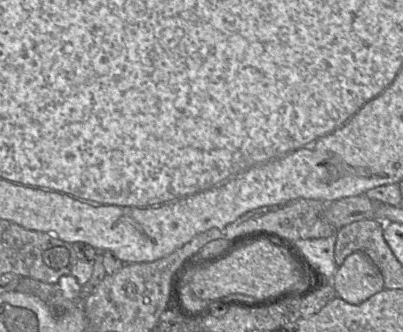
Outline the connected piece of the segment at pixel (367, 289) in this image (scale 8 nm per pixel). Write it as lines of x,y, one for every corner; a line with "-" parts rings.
355,252
346,257
331,285
339,298
353,305
361,304
384,289
379,268
363,252

